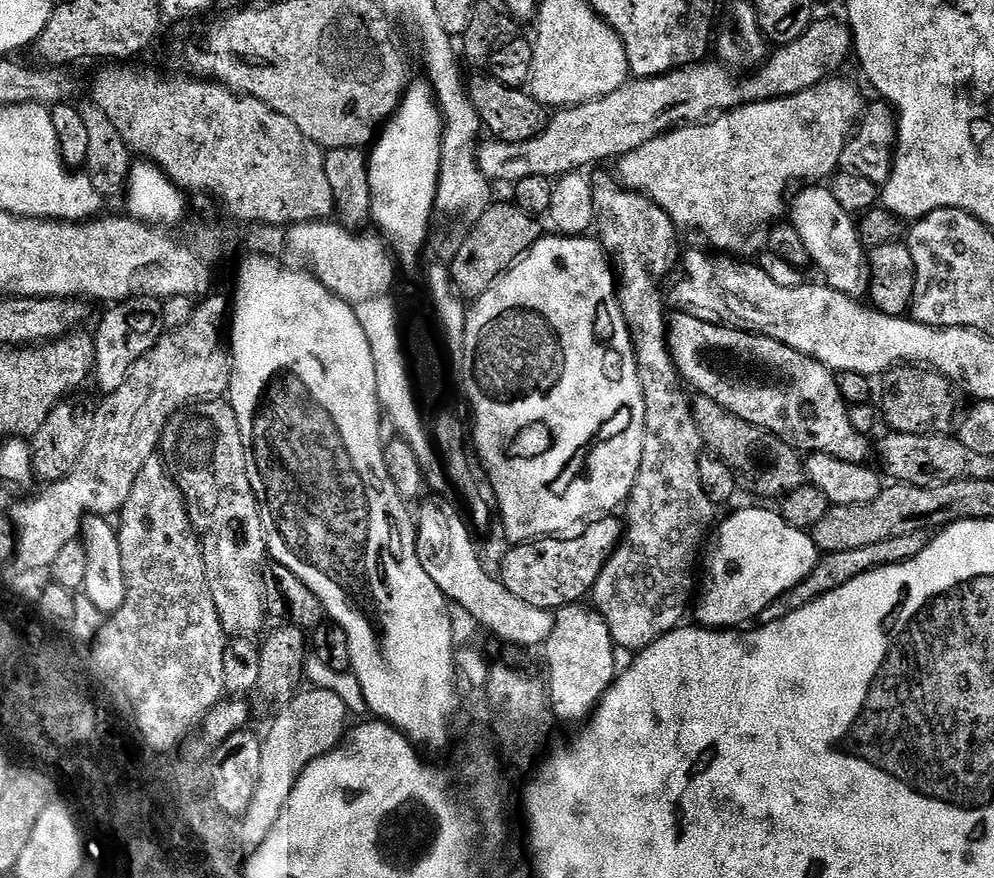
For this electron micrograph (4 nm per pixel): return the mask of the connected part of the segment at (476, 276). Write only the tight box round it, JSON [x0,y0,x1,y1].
[450,202,541,298]

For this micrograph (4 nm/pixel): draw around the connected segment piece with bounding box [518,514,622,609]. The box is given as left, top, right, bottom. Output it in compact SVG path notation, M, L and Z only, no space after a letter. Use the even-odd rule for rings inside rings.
M608 514L603 517L605 520L596 518L585 523L577 536L568 534L561 538L554 535L524 543L524 552L532 556L532 564L524 568L524 592L520 592L518 598L528 596L528 603L532 606L554 604L557 609L569 604L579 605L589 595L605 562L622 539L621 521L614 517Z

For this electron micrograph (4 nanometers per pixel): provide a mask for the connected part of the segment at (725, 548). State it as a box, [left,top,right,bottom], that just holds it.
[694,508,822,630]

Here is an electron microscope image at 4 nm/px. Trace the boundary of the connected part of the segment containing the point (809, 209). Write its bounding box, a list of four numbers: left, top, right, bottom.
[790,187,870,298]

